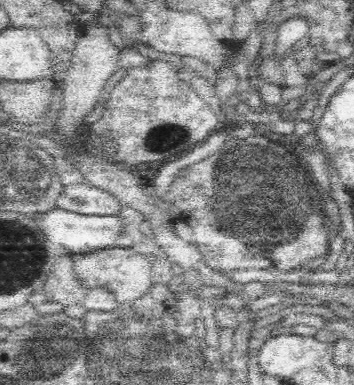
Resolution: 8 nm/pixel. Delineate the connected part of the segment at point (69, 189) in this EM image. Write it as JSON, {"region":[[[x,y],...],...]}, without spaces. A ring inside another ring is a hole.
{"region":[[[65,182],[55,197],[59,209],[81,215],[119,215],[122,200],[115,194],[91,184]]]}

